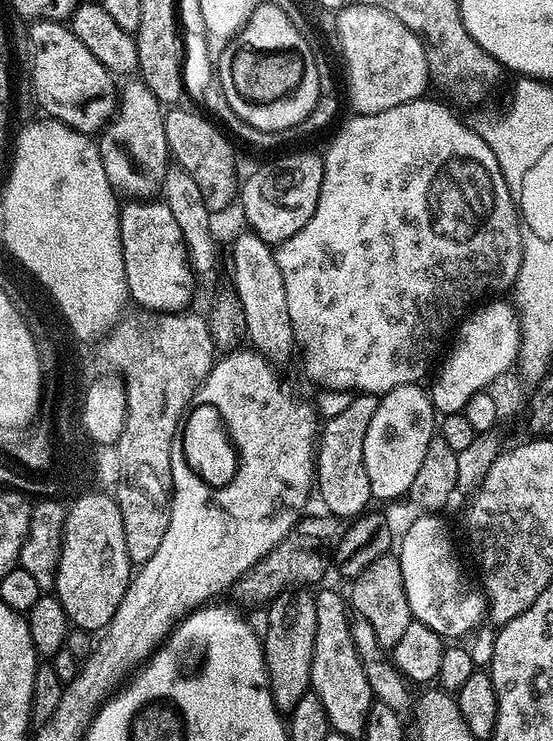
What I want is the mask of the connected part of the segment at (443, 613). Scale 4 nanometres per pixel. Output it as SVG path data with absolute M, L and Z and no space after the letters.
M420 514L417 520L404 532L404 537L399 537L398 559L402 566L402 582L406 586L406 598L410 602L412 619L415 623L430 626L439 636L451 638L451 636L464 636L472 632L480 623L485 623L488 610L488 601L481 589L468 581L464 568L460 565L460 556L452 545L452 532L448 524L440 514Z

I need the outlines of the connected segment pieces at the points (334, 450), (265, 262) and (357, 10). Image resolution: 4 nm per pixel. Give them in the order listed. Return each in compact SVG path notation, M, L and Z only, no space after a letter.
M356 394L353 395L350 406L346 410L342 411L342 414L335 415L328 419L325 419L322 424L322 431L318 436L318 447L316 450L316 471L314 473L314 484L318 489L318 496L320 492L320 500L325 504L327 511L336 517L341 518L356 518L361 515L369 507L368 503L373 503L374 497L370 490L370 478L366 478L366 466L364 465L364 459L362 458L362 442L366 442L366 430L370 427L370 418L374 418L374 410L376 409L377 397L372 394Z
M253 232L245 233L238 235L232 244L232 288L243 310L247 341L252 342L255 351L279 364L289 358L296 346L287 309L285 282L271 245Z
M359 2L341 8L334 20L340 52L348 67L348 96L352 99L353 113L378 114L390 110L390 106L402 106L425 95L424 87L429 87L430 77L424 44L417 33L386 10L362 6Z

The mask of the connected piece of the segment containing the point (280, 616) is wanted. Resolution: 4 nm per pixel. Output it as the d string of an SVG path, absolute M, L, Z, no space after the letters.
M297 587L273 596L266 609L268 625L262 631L264 661L276 708L282 714L287 714L298 706L298 698L310 691L312 683L314 630L318 630L316 597L307 587Z

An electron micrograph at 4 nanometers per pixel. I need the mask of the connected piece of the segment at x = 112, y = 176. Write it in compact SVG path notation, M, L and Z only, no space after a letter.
M139 78L125 79L124 86L119 89L118 103L111 120L104 125L98 136L102 166L106 166L106 178L112 191L124 198L147 200L155 197L161 191L170 167L170 153L166 142L166 126L164 125L165 105L151 93Z

